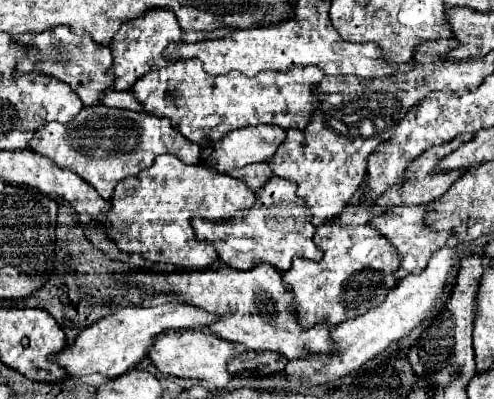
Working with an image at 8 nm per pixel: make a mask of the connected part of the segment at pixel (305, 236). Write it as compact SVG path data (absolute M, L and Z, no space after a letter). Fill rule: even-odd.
M272 177L262 189L258 189L256 195L260 199L250 211L228 221L212 223L206 219L202 221L202 217L192 217L196 237L212 241L220 259L226 265L242 271L260 263L270 263L278 271L286 271L294 257L320 261L324 253L312 241L316 231L312 225L312 211L308 211L308 207L304 207L304 201L296 195L296 185L286 179Z

